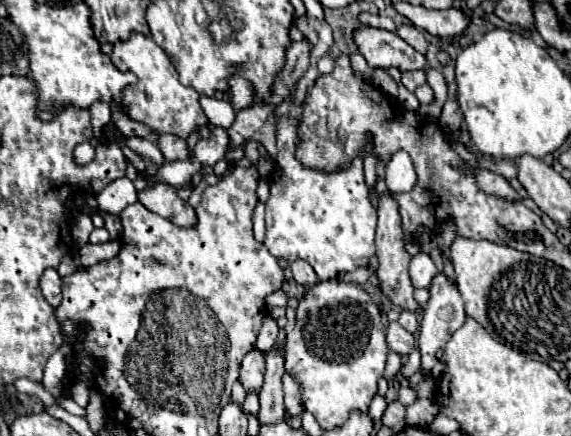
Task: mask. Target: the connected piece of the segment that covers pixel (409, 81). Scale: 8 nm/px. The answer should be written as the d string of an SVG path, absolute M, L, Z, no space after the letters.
M413 70L413 72L403 72L403 78L401 78L401 82L413 92L417 86L421 86L421 84L425 84L427 80L425 80L425 70Z

